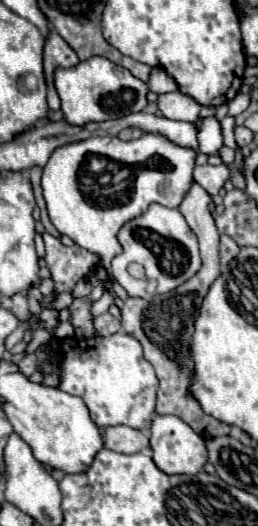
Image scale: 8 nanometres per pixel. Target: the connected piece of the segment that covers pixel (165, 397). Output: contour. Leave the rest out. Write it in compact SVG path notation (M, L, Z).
M195 184L189 190L189 196L181 202L179 210L185 216L187 224L199 238L201 248L201 260L203 268L185 284L181 284L175 294L159 294L155 298L141 300L141 298L127 298L121 308L121 326L125 332L133 334L145 352L145 360L149 360L157 372L159 378L159 392L157 392L157 414L175 414L181 420L185 420L199 436L203 438L215 438L215 436L227 436L231 426L225 422L215 420L213 416L205 414L199 402L189 392L189 386L193 384L193 356L191 356L191 336L193 336L193 324L199 314L201 302L205 294L209 292L209 286L221 276L219 272L219 232L215 228L213 216L209 212L209 194Z

